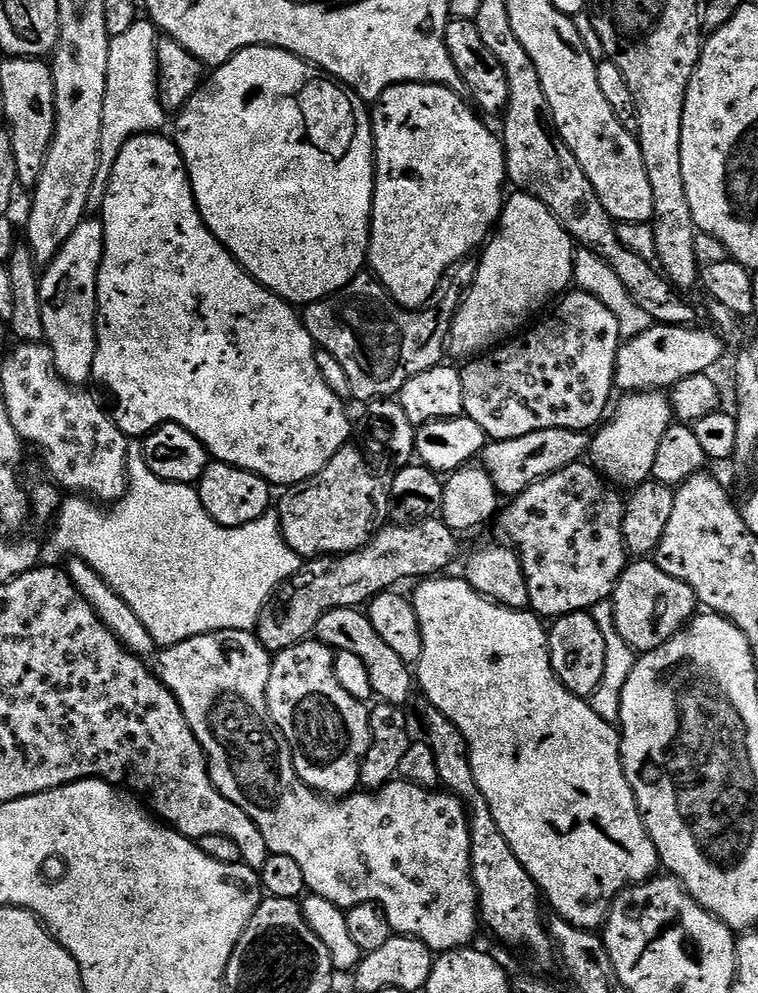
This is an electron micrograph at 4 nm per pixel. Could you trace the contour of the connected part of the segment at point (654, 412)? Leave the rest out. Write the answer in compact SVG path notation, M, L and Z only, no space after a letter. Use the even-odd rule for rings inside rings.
M660 390L630 392L619 398L616 409L614 404L607 419L595 429L586 456L605 481L635 486L651 477L660 435L670 423L670 400Z

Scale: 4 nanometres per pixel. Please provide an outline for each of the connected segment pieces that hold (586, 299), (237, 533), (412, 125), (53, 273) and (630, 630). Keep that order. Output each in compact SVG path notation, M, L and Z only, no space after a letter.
M581 290L569 291L567 295L555 305L555 307L556 306L557 308L554 309L545 320L538 321L539 319L537 319L531 327L527 330L521 331L515 338L509 339L507 342L501 343L499 346L483 354L477 355L475 358L469 359L467 363L465 363L468 365L466 365L465 368L461 367L459 369L460 378L462 380L464 415L471 418L474 422L478 422L478 426L482 426L484 435L489 441L522 438L522 434L534 434L534 430L554 430L555 428L561 428L562 430L582 432L595 429L597 425L605 419L606 409L609 407L608 395L610 395L611 392L614 392L616 352L620 349L622 343L618 320L614 318L614 314L612 314L610 310L607 309L607 306L595 297L594 294L583 292Z
M139 454L129 455L127 474L128 489L119 500L109 507L112 508L109 512L104 509L107 507L101 506L99 503L93 502L91 499L79 494L69 495L63 501L59 512L56 513L54 527L51 529L51 532L53 531L52 541L47 541L46 544L47 555L56 556L61 552L64 558L72 557L90 565L116 591L116 594L128 603L130 610L134 610L134 614L140 619L142 626L146 626L153 645L167 646L169 644L177 644L178 642L189 640L195 636L201 636L207 632L225 632L226 630L242 630L243 632L247 632L255 629L256 624L260 620L260 613L265 611L267 604L264 603L271 598L272 591L276 588L276 580L287 582L302 567L301 556L294 550L290 550L290 546L284 540L284 535L280 532L279 519L275 515L266 514L249 524L243 524L237 528L224 528L208 517L200 501L199 491L193 485L166 482L162 478L150 474L146 462Z
M395 84L393 88L387 88L379 100L375 101L370 115L372 118L372 139L374 141L374 155L376 158L376 189L372 199L372 233L368 243L367 263L370 265L371 275L375 276L384 285L384 289L387 290L392 299L401 308L420 310L429 303L427 300L431 296L433 299L437 295L446 273L455 269L461 262L467 261L471 257L468 255L476 247L479 249L489 239L493 229L497 227L500 212L504 208L506 199L506 191L504 192L504 184L506 188L504 145L501 137L497 133L495 136L483 124L485 121L482 119L481 113L457 89L446 88L442 84Z
M86 218L66 238L62 250L43 269L40 276L40 309L44 340L52 349L56 373L73 386L84 386L92 380L96 353L96 283L104 257L104 222Z
M640 558L629 563L610 597L612 621L616 632L637 653L653 652L676 635L697 611L694 590L678 578L670 578L651 559Z

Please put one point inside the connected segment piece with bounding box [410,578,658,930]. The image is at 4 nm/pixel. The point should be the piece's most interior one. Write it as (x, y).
(548, 765)

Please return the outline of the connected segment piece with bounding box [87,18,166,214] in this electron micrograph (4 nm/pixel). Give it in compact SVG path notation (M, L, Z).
M137 18L134 26L126 30L126 34L112 37L110 42L110 62L106 62L106 98L102 106L102 142L98 154L98 169L95 170L94 183L90 188L90 197L87 198L88 212L99 213L103 209L106 190L114 170L114 162L122 150L122 146L131 138L142 132L156 132L164 124L166 109L160 101L158 90L158 70L156 69L156 45L158 43L158 29L151 20Z

